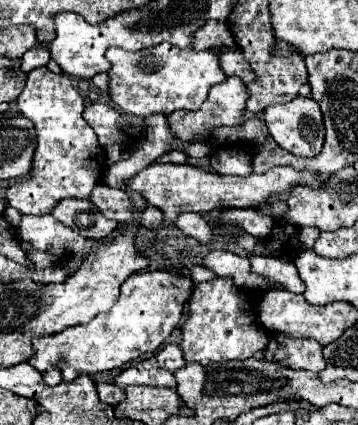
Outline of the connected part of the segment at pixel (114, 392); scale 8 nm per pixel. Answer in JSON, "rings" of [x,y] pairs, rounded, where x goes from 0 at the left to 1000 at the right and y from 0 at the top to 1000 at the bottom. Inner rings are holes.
{"rings":[[[268,894],[268,904],[274,904],[274,932],[279,932],[285,951],[324,955],[352,936],[352,927],[318,904],[302,904],[302,899],[285,899],[285,894]]]}

